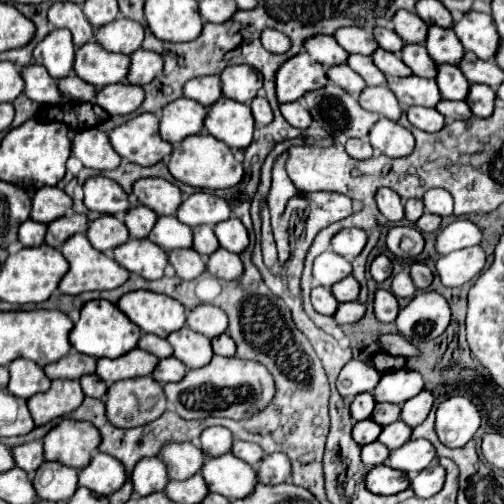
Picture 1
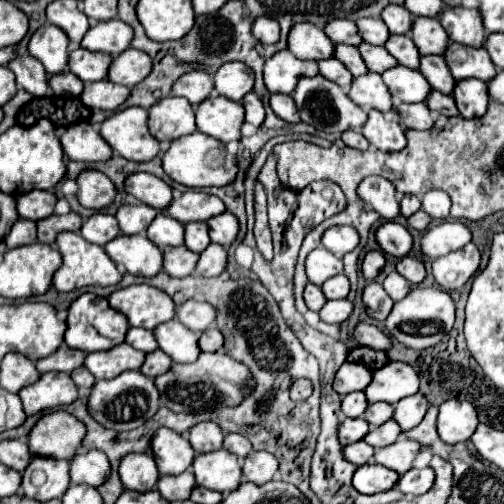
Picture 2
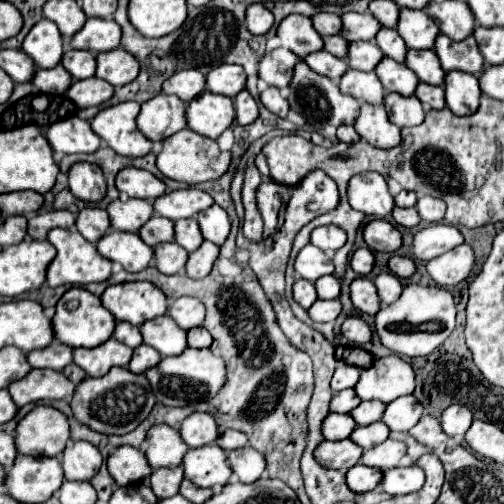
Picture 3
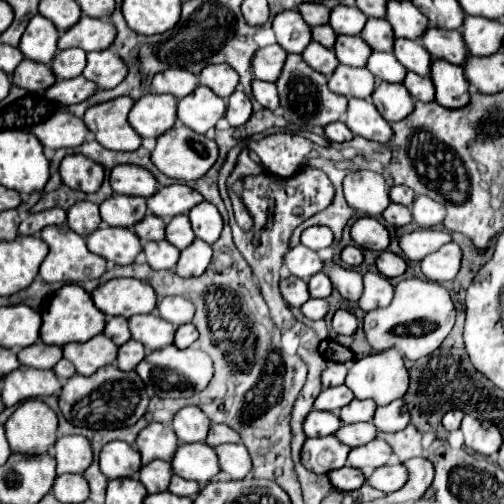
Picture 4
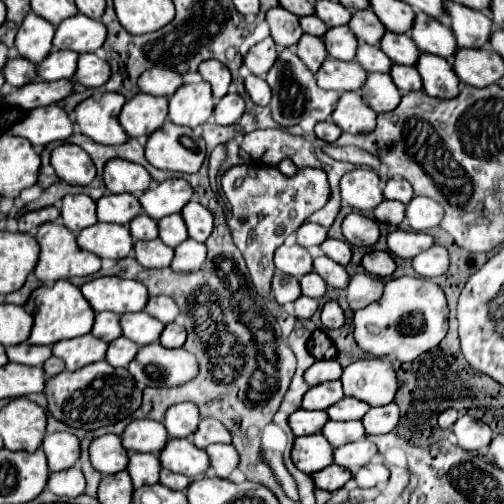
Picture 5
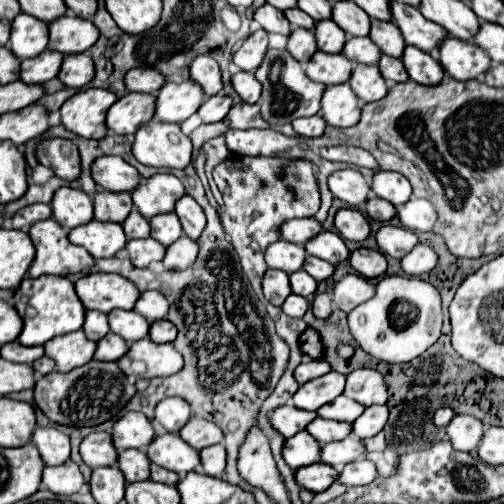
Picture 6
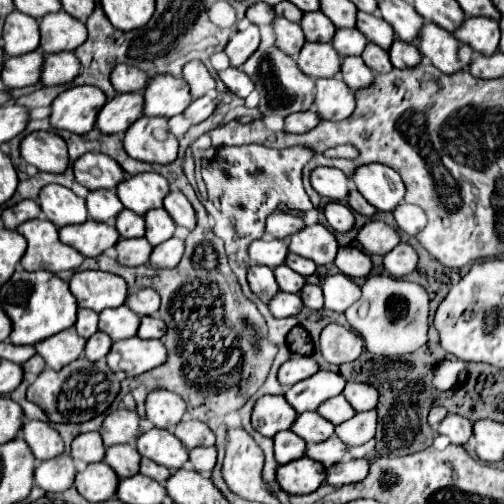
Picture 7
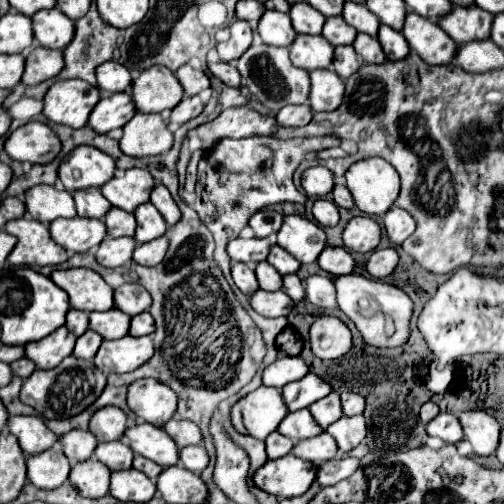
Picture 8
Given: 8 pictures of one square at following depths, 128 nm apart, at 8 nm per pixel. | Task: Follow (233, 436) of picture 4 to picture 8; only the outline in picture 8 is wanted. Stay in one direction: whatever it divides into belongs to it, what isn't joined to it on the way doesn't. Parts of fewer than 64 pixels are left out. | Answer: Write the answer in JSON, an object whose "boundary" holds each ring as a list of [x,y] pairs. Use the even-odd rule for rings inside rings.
{"boundary":[[[168,420],[162,428],[178,444],[178,448],[202,442],[202,434],[200,434],[198,426],[190,420]]]}

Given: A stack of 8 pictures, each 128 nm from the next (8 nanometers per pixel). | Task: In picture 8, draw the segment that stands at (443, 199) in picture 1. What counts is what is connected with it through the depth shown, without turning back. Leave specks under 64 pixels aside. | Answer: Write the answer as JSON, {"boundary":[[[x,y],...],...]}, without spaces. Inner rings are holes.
{"boundary":[[[392,206],[384,216],[384,228],[386,228],[386,236],[388,236],[390,244],[400,246],[414,232],[416,222],[412,220],[412,216],[408,212]]]}

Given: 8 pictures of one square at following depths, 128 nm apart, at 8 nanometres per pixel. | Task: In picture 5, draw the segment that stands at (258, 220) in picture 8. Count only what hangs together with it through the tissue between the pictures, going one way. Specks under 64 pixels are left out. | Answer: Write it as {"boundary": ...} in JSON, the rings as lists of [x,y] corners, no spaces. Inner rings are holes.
{"boundary":[[[304,222],[298,230],[296,230],[296,242],[304,248],[314,246],[314,244],[322,244],[326,240],[326,228],[320,224],[312,224],[312,222]]]}

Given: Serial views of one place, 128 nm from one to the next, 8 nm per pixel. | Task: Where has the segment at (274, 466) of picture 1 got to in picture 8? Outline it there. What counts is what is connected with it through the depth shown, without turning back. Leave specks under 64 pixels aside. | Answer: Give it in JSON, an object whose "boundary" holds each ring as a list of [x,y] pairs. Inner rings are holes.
{"boundary":[[[196,444],[196,446],[180,448],[180,464],[190,472],[200,474],[208,466],[208,454],[206,454],[204,446]]]}

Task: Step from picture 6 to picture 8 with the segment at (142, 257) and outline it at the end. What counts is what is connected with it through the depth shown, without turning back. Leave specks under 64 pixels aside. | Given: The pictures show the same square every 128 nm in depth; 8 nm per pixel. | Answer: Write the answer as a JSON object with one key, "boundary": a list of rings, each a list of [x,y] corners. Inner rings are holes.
{"boundary":[[[104,238],[94,254],[96,262],[106,268],[126,266],[132,260],[132,252],[136,248],[134,238]]]}

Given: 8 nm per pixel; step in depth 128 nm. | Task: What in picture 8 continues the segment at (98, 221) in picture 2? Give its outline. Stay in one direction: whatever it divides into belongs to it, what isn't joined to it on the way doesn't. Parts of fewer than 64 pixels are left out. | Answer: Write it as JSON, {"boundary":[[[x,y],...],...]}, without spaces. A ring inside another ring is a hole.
{"boundary":[[[40,184],[26,190],[24,196],[26,212],[38,222],[52,222],[56,218],[74,218],[76,208],[72,194],[66,190],[54,190],[52,186]]]}

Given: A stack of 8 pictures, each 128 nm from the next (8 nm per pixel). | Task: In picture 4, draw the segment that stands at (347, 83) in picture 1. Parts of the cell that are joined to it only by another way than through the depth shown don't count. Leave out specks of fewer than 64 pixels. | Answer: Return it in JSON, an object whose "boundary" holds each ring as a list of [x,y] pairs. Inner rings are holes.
{"boundary":[[[310,42],[306,46],[306,50],[302,52],[302,58],[320,74],[324,76],[330,76],[334,72],[334,68],[338,66],[338,60],[334,56],[334,52],[330,48],[324,48],[322,44],[316,44],[316,42]]]}

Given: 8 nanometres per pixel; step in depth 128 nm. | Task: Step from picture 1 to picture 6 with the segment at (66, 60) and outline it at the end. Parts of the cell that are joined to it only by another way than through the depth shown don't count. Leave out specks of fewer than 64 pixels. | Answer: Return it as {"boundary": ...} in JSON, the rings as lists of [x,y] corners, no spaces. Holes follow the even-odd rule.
{"boundary":[[[20,12],[12,22],[10,32],[10,50],[18,60],[26,60],[30,56],[40,54],[48,44],[48,24]]]}

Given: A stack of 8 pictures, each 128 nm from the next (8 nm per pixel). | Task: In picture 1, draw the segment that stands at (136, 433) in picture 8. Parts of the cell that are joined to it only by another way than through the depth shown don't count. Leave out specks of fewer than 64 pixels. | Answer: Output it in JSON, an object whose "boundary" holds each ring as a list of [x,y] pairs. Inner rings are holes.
{"boundary":[[[232,452],[222,456],[212,456],[204,462],[200,470],[210,492],[222,494],[228,500],[238,500],[248,496],[256,486],[256,472],[244,460],[238,460]]]}

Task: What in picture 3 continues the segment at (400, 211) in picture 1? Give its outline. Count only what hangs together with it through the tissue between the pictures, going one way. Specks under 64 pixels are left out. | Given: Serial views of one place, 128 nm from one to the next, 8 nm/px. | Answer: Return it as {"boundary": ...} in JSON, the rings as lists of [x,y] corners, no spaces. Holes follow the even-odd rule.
{"boundary":[[[364,172],[350,178],[348,202],[354,210],[372,218],[388,218],[394,208],[388,184],[378,172]]]}

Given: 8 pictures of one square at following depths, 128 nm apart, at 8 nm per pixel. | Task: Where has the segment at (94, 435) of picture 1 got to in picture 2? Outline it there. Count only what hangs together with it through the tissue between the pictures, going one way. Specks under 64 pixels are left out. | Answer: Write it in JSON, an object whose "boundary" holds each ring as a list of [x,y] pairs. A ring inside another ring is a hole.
{"boundary":[[[52,410],[44,414],[28,434],[28,448],[32,456],[64,458],[76,454],[86,428],[80,420],[64,410]]]}

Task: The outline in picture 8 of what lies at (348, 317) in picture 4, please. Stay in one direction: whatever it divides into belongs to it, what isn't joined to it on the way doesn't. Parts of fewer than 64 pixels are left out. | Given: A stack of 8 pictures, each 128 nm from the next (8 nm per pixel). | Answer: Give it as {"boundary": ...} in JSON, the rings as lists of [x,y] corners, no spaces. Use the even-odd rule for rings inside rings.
{"boundary":[[[286,274],[282,276],[282,292],[286,292],[294,302],[304,298],[304,288],[302,288],[302,280],[296,274]]]}

